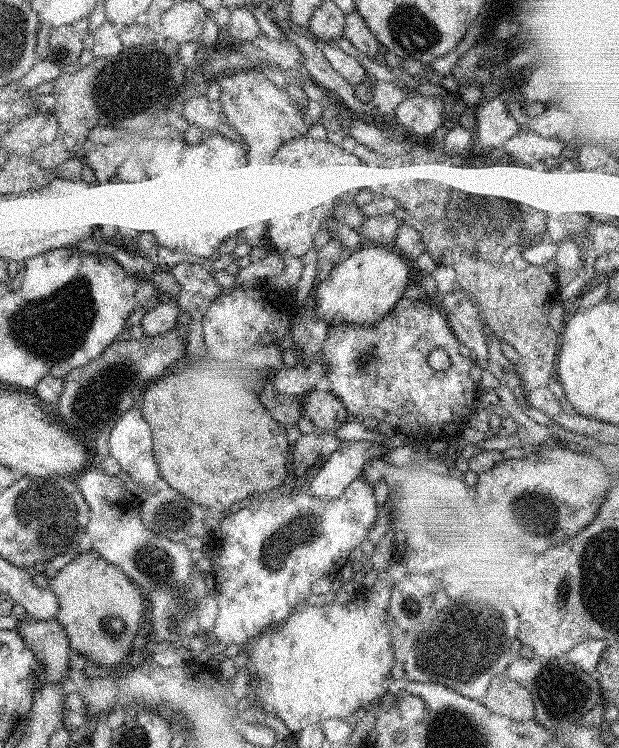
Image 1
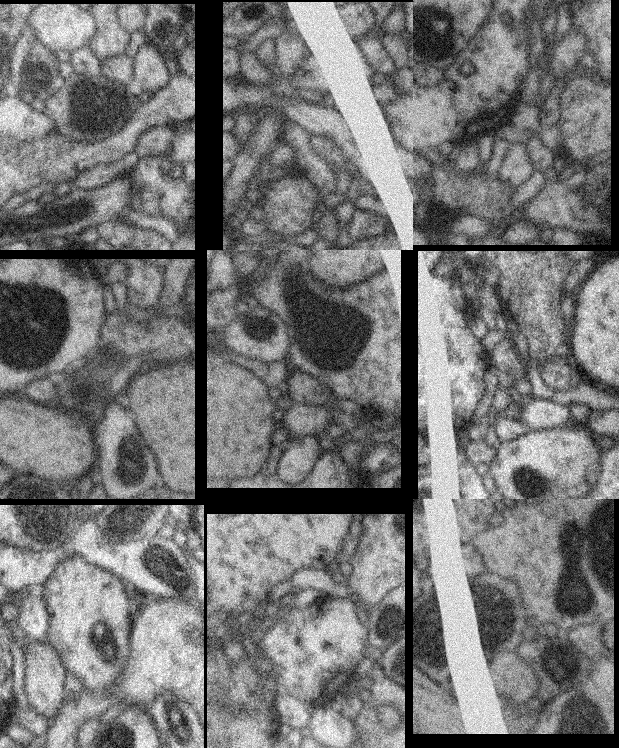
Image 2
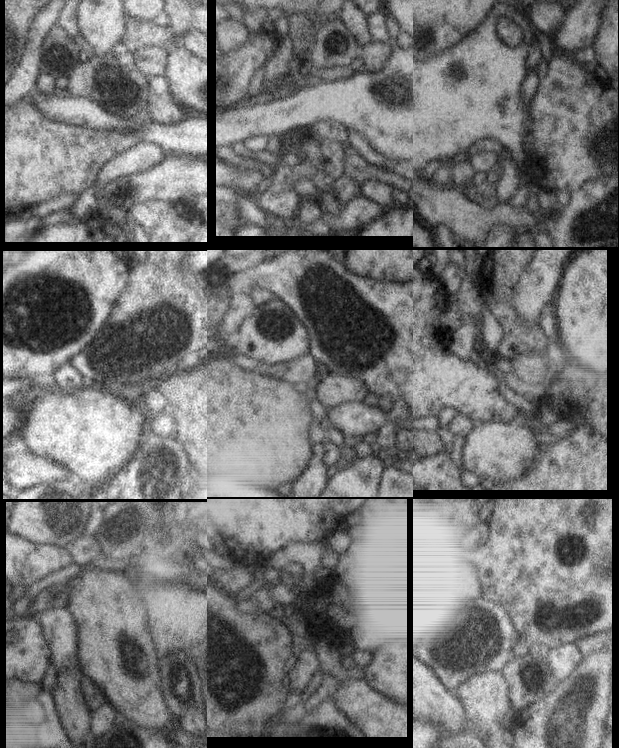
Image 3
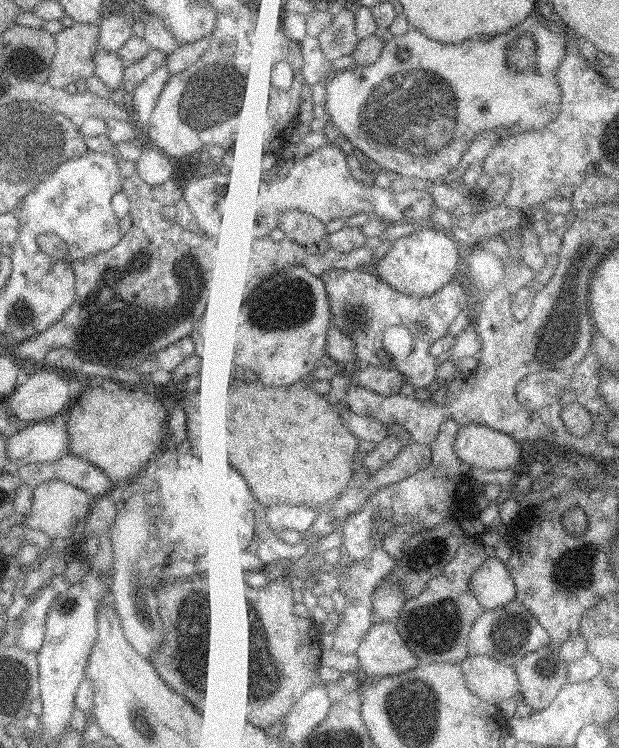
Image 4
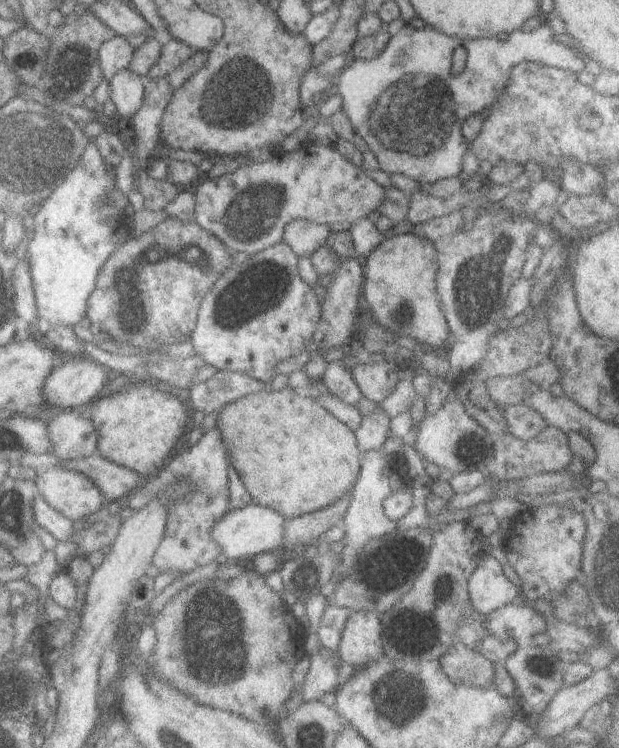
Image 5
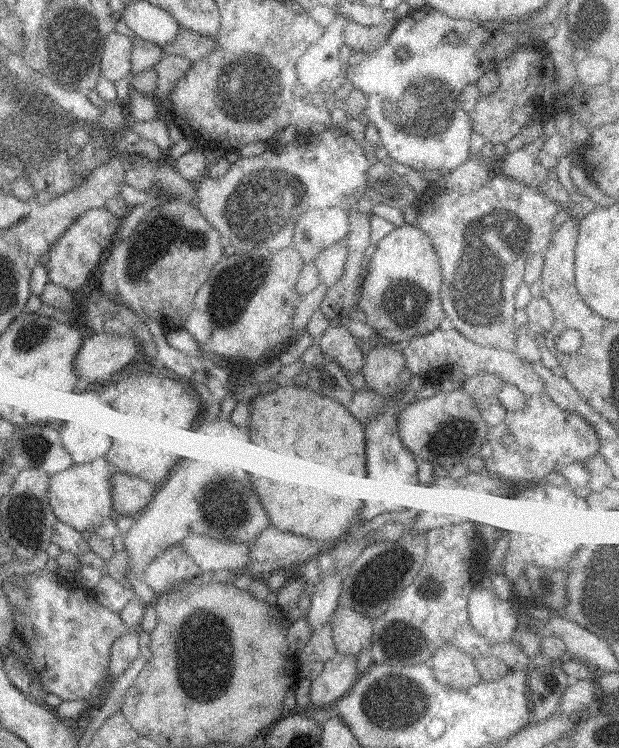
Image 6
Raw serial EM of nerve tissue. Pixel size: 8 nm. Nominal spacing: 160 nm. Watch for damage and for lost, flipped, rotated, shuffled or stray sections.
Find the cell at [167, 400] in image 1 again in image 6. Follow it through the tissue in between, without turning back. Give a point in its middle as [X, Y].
[310, 450]

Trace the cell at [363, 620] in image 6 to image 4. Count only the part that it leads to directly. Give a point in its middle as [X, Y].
[383, 653]

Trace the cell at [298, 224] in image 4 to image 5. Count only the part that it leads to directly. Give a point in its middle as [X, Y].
[302, 236]

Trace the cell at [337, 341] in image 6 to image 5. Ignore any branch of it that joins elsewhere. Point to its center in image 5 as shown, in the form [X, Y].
[338, 380]

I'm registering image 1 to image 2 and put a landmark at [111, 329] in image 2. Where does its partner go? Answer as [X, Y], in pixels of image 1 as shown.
[136, 339]

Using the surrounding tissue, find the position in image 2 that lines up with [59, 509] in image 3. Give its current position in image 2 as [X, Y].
[46, 513]

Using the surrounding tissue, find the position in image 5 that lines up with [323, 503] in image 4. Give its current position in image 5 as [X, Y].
[310, 502]

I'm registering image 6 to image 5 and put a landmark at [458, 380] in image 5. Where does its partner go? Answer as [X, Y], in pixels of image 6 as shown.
[461, 366]

